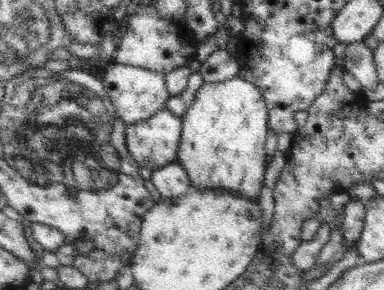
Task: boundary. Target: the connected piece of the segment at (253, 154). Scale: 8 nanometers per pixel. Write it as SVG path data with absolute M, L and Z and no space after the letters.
M239 75L226 82L205 83L182 119L184 132L178 161L187 170L192 186L197 189L237 191L253 201L258 201L267 168L265 140L269 130L269 107L260 87L249 79L239 78Z

